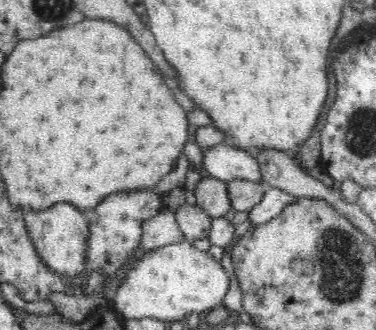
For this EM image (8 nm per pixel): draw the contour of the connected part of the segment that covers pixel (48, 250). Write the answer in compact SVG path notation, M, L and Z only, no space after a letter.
M65 203L49 210L23 212L27 235L38 254L39 261L58 277L75 279L85 271L86 251L88 250L89 219L88 214Z

